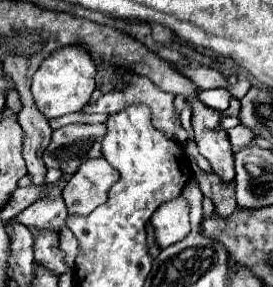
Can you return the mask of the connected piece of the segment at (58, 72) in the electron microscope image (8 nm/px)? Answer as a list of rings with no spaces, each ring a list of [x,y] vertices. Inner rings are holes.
[[[70,45],[68,49],[58,49],[58,53],[42,61],[38,71],[34,73],[32,95],[34,95],[36,107],[46,119],[82,111],[90,101],[92,91],[96,89],[94,75],[96,75],[96,65],[84,49],[78,49],[78,45]]]

